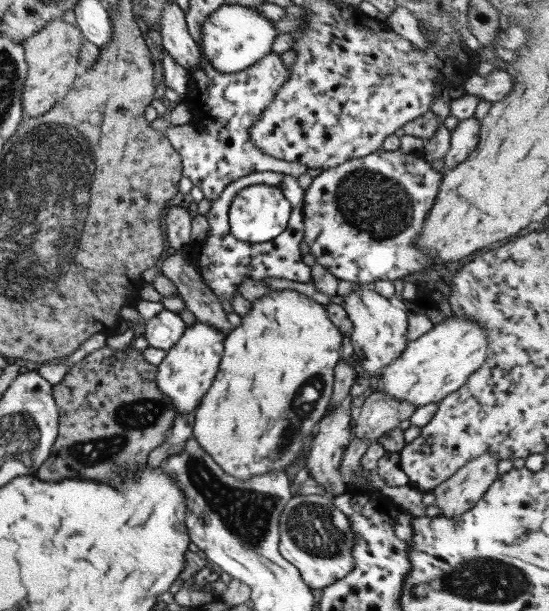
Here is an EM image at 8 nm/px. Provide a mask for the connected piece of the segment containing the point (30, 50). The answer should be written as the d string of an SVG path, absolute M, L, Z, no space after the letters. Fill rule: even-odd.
M60 17L48 21L38 32L22 41L23 59L27 64L20 95L24 117L40 116L48 112L70 90L74 77L81 70L77 56L82 41L84 38L78 28Z

